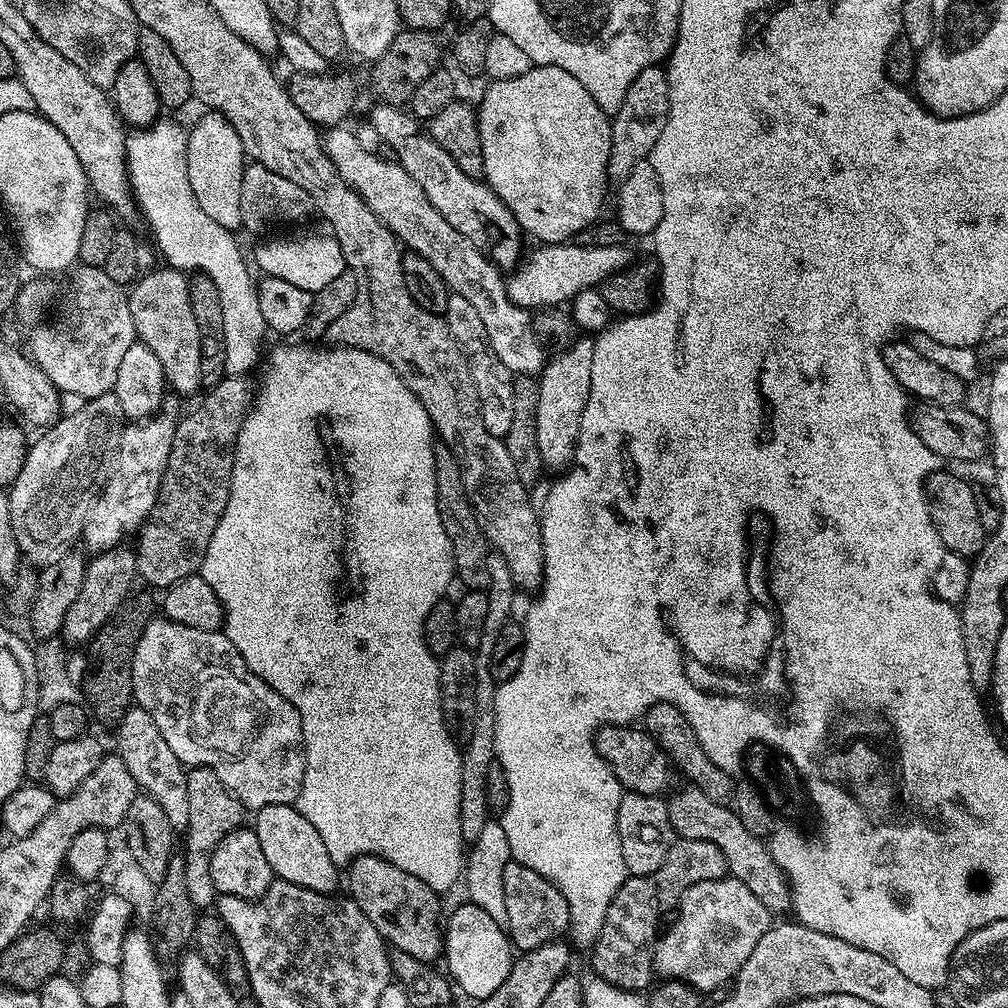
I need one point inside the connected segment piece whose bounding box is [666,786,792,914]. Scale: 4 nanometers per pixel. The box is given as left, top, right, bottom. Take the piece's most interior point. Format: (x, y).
(693, 817)

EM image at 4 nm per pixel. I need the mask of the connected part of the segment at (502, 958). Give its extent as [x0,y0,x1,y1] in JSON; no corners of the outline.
[442,902,514,1002]

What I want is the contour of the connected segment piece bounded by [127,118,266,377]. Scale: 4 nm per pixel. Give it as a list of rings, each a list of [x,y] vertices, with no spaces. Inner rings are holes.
[[[161,118],[161,119],[157,120],[156,123],[150,125],[149,128],[145,128],[143,130],[133,131],[131,133],[131,135],[129,135],[127,137],[127,142],[128,142],[128,178],[129,178],[129,180],[132,181],[132,194],[133,194],[135,203],[138,205],[138,208],[139,208],[139,204],[140,204],[140,212],[142,215],[144,215],[144,220],[146,223],[148,223],[149,230],[152,231],[152,240],[154,243],[156,243],[157,250],[160,251],[162,255],[164,255],[163,263],[165,265],[167,265],[167,267],[169,267],[169,268],[178,268],[178,269],[180,269],[181,272],[183,272],[185,274],[199,274],[199,275],[205,276],[206,278],[210,278],[210,282],[214,282],[214,286],[218,286],[218,298],[222,302],[222,338],[224,339],[224,345],[226,346],[226,362],[224,363],[224,374],[225,374],[225,376],[247,377],[249,375],[248,371],[250,371],[251,368],[254,367],[255,364],[259,362],[259,360],[261,363],[262,352],[261,352],[261,356],[260,356],[260,347],[262,347],[264,344],[264,336],[266,337],[266,329],[264,326],[264,319],[262,318],[262,310],[258,306],[258,294],[256,293],[257,281],[255,279],[252,280],[253,269],[250,267],[250,264],[249,264],[250,269],[248,269],[248,264],[246,261],[244,261],[243,254],[240,253],[240,244],[238,241],[235,240],[234,237],[232,237],[232,236],[235,236],[233,229],[223,228],[222,226],[218,226],[218,222],[214,222],[214,218],[209,218],[209,216],[207,216],[207,214],[206,214],[206,210],[202,210],[202,206],[198,206],[198,198],[194,198],[194,190],[192,190],[190,188],[190,178],[188,177],[188,163],[186,162],[186,154],[188,153],[188,133],[189,133],[189,129],[187,127],[183,128],[183,126],[180,125],[178,121],[167,120],[167,118]]]

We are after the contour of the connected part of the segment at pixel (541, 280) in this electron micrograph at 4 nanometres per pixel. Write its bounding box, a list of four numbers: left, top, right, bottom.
[507,242,634,310]

